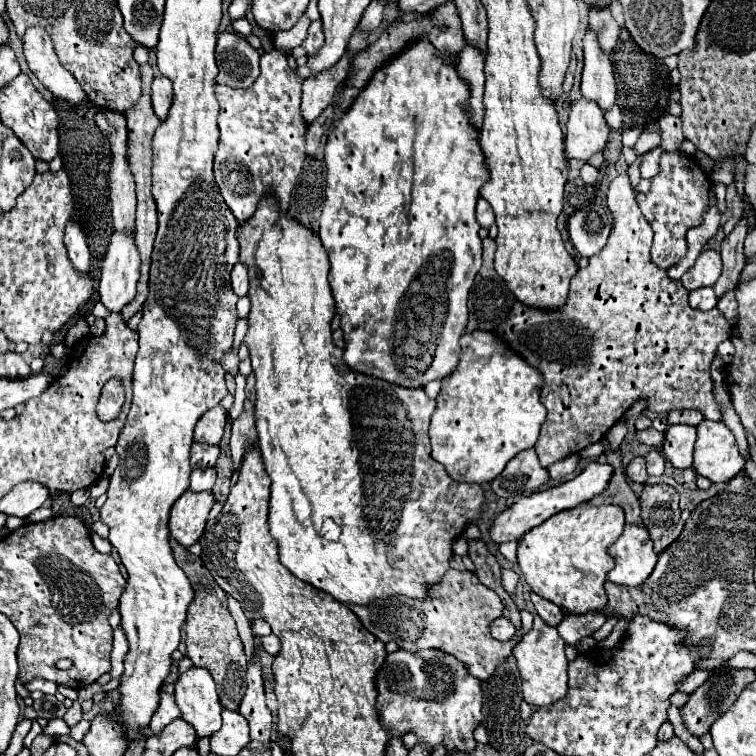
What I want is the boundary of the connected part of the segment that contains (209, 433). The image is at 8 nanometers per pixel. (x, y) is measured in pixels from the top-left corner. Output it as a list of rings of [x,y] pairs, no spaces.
[[[216,405],[208,413],[204,413],[200,417],[200,421],[196,423],[194,441],[218,445],[222,439],[222,433],[224,433],[224,425],[226,425],[226,411],[222,405]]]

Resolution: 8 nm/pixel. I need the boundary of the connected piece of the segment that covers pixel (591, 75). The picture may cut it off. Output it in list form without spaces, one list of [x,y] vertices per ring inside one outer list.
[[[592,29],[584,33],[584,71],[582,95],[596,101],[602,111],[608,111],[616,101],[616,81],[610,57],[600,49],[598,37]]]

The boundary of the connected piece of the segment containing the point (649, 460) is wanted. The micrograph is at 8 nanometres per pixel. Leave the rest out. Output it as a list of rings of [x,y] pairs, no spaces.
[[[648,451],[646,453],[646,467],[650,475],[662,475],[664,473],[664,459],[660,451]]]

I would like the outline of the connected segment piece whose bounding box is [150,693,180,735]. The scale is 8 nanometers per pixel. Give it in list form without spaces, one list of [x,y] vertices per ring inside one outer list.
[[[160,693],[160,705],[156,709],[156,713],[152,715],[150,721],[150,729],[154,735],[158,735],[168,723],[172,723],[174,719],[180,717],[180,709],[174,703],[174,697],[168,693]]]

